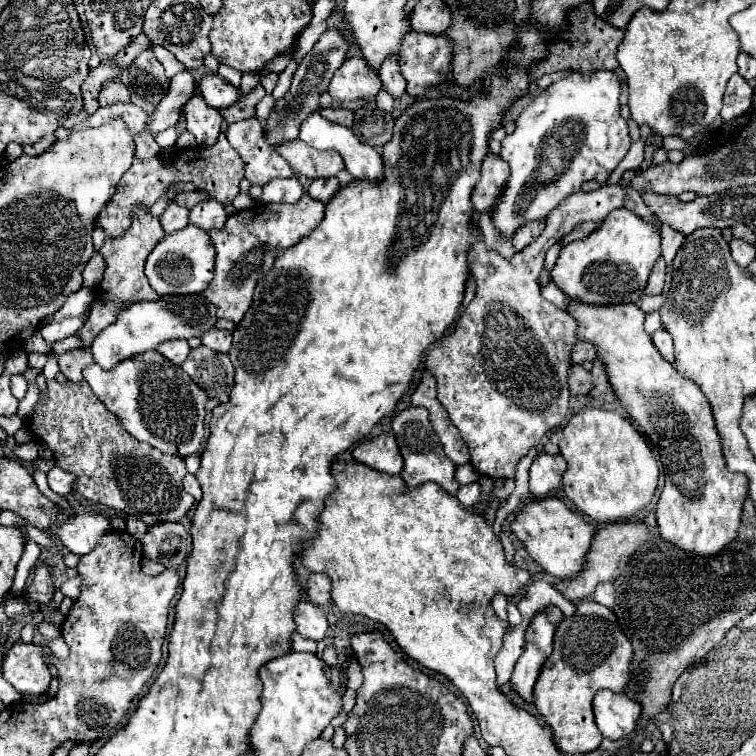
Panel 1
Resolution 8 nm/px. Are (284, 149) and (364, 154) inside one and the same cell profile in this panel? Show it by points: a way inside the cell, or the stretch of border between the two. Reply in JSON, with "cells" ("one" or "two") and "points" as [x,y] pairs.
{"cells":"two","points":[[297,137],[315,149],[336,151],[339,153],[340,158],[342,158],[344,168]]}

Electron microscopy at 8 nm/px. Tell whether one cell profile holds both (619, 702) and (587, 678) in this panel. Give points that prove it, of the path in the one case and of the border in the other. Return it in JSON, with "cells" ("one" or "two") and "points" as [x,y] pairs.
{"cells":"two","points":[[604,738],[604,735],[595,723],[592,710],[593,699],[603,689],[611,690],[613,693],[624,692]]}

